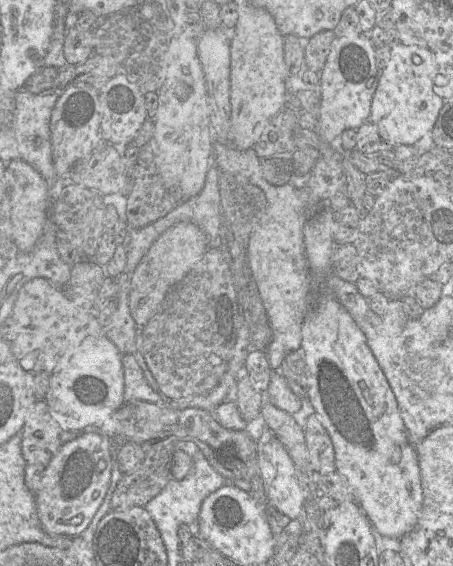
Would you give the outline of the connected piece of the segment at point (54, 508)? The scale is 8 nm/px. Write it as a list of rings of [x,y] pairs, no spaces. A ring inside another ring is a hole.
[[[85,432],[65,443],[45,468],[40,488],[35,494],[43,529],[56,536],[81,536],[103,503],[112,467],[110,440],[107,437],[97,432]]]

